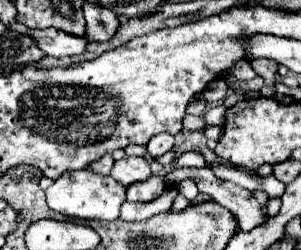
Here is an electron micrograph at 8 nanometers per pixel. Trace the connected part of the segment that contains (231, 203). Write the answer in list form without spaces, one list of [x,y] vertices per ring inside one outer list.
[[[205,166],[205,168],[177,168],[167,174],[165,186],[177,186],[185,178],[193,178],[193,182],[197,184],[201,194],[211,196],[215,202],[219,202],[221,206],[231,210],[231,214],[239,222],[239,230],[249,232],[255,226],[261,226],[265,222],[261,204],[251,196],[251,192],[233,184],[233,182],[225,182],[221,178],[217,180],[215,174],[209,170],[209,166]]]

